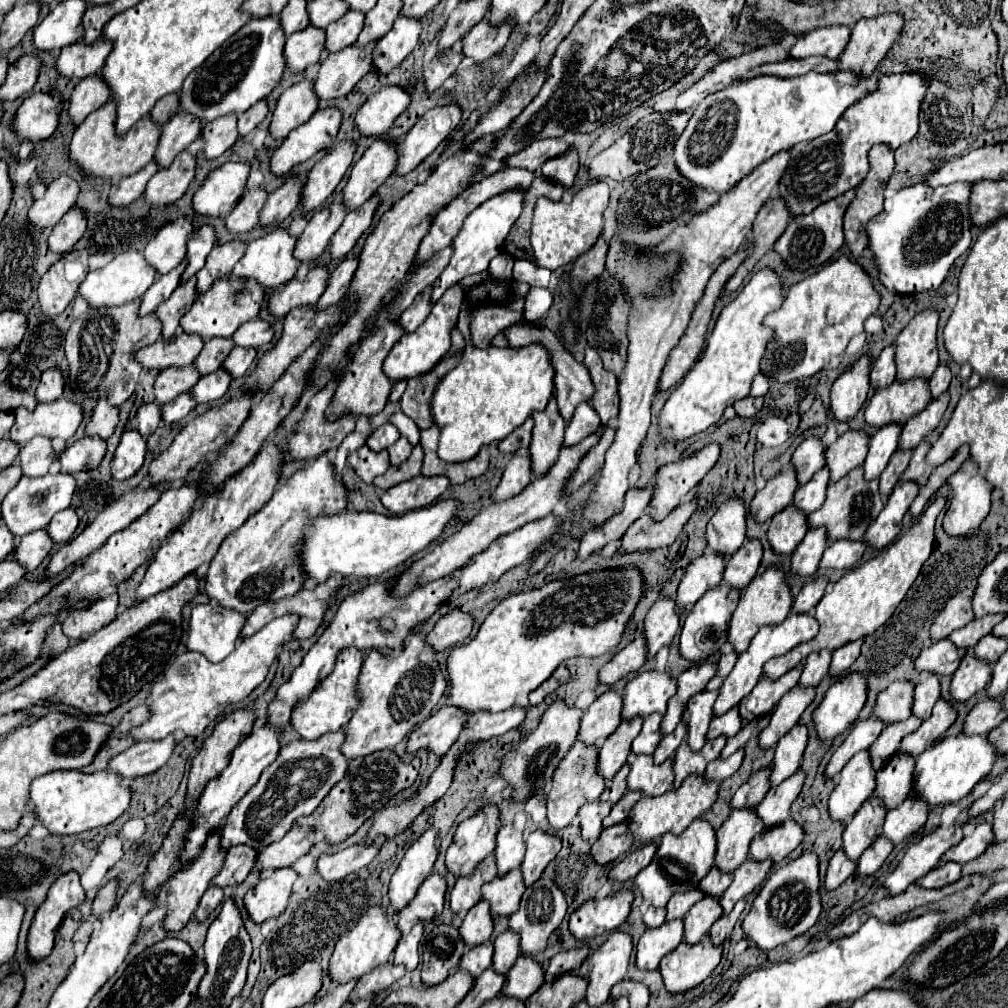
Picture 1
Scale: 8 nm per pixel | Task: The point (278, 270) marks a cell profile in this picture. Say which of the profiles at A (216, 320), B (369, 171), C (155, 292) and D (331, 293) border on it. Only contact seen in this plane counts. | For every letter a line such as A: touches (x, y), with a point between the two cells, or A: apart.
A: touches (245, 280)
B: apart
C: apart
D: apart

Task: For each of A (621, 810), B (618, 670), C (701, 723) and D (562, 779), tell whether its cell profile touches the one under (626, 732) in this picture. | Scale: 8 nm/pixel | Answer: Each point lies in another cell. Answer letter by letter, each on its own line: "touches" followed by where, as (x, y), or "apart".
A: apart
B: apart
C: apart
D: touches (596, 765)

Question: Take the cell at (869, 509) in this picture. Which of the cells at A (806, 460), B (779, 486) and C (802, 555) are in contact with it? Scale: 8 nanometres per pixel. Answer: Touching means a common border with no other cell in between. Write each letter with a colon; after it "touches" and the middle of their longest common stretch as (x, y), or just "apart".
A: apart
B: apart
C: touches (823, 529)

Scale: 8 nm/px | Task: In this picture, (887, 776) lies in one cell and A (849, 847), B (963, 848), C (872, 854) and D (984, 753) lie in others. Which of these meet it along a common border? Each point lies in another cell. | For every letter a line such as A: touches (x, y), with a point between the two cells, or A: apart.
A: touches (880, 802)
B: apart
C: apart
D: touches (912, 775)

